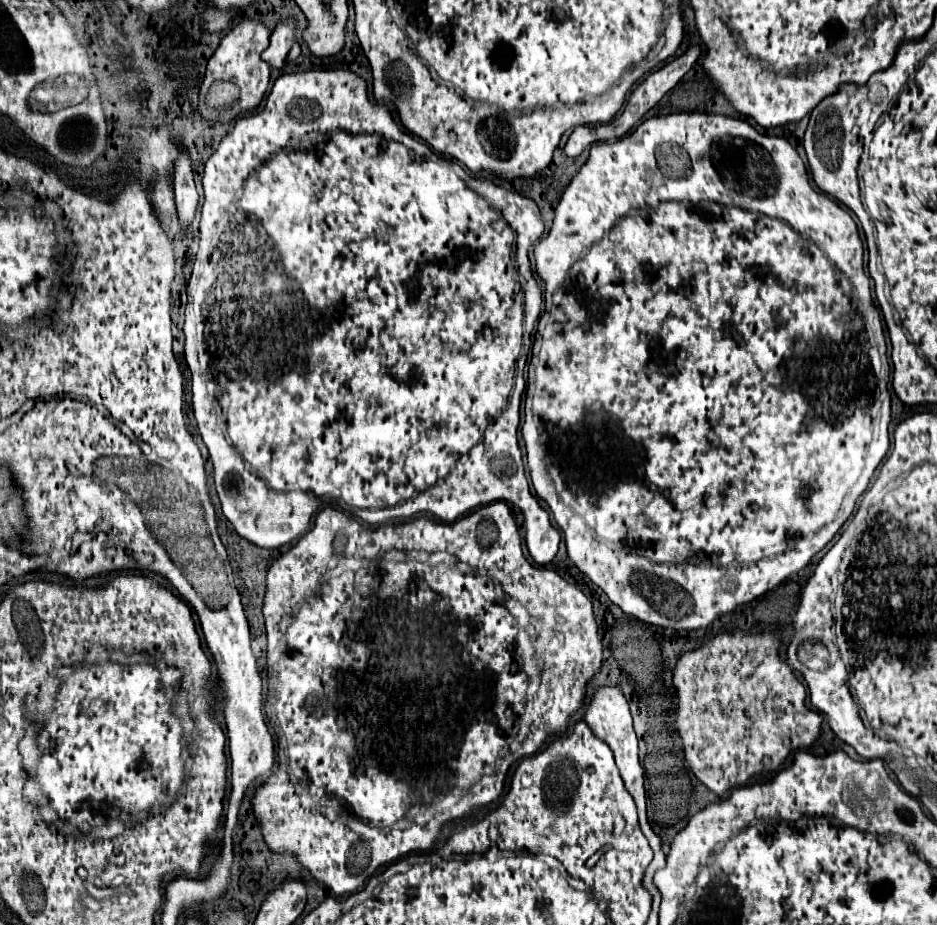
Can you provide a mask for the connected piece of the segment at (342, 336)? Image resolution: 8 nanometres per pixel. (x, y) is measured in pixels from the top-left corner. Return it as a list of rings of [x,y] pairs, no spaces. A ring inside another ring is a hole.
[[[316,69],[280,76],[274,82],[266,106],[254,116],[240,118],[234,124],[234,130],[220,142],[218,150],[206,162],[202,184],[206,196],[204,202],[222,202],[226,196],[234,196],[240,184],[244,184],[232,208],[230,248],[248,248],[250,242],[258,240],[258,230],[252,226],[264,226],[268,240],[272,240],[272,252],[276,252],[272,276],[256,280],[244,296],[240,296],[240,292],[224,292],[224,296],[212,296],[212,300],[208,300],[204,288],[188,288],[186,320],[196,324],[196,332],[192,332],[192,348],[204,352],[204,356],[188,356],[186,360],[192,374],[192,408],[199,434],[214,464],[214,480],[222,512],[232,522],[234,530],[260,548],[280,548],[308,530],[310,518],[324,496],[336,496],[348,506],[368,510],[358,512],[358,518],[368,524],[382,524],[392,518],[406,520],[416,514],[432,514],[440,520],[452,522],[476,506],[504,500],[518,506],[524,514],[530,556],[536,564],[550,564],[560,546],[560,530],[552,526],[548,512],[540,508],[531,493],[518,446],[518,406],[526,389],[524,369],[533,343],[533,330],[542,314],[542,292],[532,278],[528,259],[528,250],[544,234],[538,206],[530,198],[522,198],[518,192],[470,176],[456,162],[438,156],[424,142],[406,134],[392,120],[384,104],[368,98],[366,82],[346,69]],[[470,182],[484,182],[484,198]],[[234,226],[242,226],[242,242],[246,244],[236,242],[236,234],[232,234]],[[528,288],[532,288],[532,308],[528,307]]]

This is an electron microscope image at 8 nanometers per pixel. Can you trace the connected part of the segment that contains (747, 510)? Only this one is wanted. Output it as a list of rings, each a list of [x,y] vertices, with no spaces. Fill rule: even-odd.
[[[678,112],[678,114],[668,114],[668,116],[654,116],[654,118],[644,120],[632,134],[628,134],[622,140],[616,140],[610,144],[594,144],[590,150],[588,162],[572,178],[572,182],[564,190],[560,204],[556,206],[554,212],[556,212],[556,216],[554,216],[554,224],[552,224],[548,236],[544,236],[534,246],[536,272],[546,284],[546,290],[544,290],[545,310],[550,309],[550,320],[542,332],[542,348],[540,348],[540,356],[538,356],[540,362],[536,366],[536,388],[534,388],[532,406],[530,406],[530,410],[526,410],[525,421],[521,426],[521,434],[527,451],[527,466],[530,468],[530,476],[532,476],[532,486],[536,490],[536,494],[548,504],[558,528],[564,532],[568,558],[576,564],[576,568],[582,574],[586,574],[598,588],[602,588],[606,592],[606,596],[616,606],[620,606],[628,616],[634,616],[634,618],[646,622],[646,624],[652,624],[652,626],[672,628],[672,630],[706,628],[718,616],[730,614],[738,606],[756,600],[758,596],[762,596],[768,590],[782,584],[790,574],[802,570],[810,562],[810,558],[822,550],[832,540],[832,536],[836,535],[844,522],[848,520],[848,516],[854,510],[854,504],[860,495],[866,491],[876,466],[880,464],[880,460],[884,458],[884,454],[890,448],[888,424],[882,422],[882,410],[874,412],[874,422],[872,422],[874,404],[876,402],[884,404],[884,400],[888,398],[890,366],[888,366],[886,356],[887,349],[886,342],[884,342],[881,313],[872,300],[870,278],[864,274],[864,262],[862,262],[864,248],[862,248],[862,240],[858,236],[856,222],[842,204],[838,204],[836,200],[832,200],[830,196],[826,196],[824,192],[820,192],[812,184],[806,164],[802,162],[802,158],[790,146],[788,140],[778,138],[778,136],[766,136],[766,134],[758,132],[754,126],[750,126],[748,122],[738,120],[738,118],[730,118],[730,116],[722,116],[722,114],[698,114],[698,112]],[[662,142],[666,142],[666,144],[670,142],[670,176],[676,174],[676,178],[672,178],[672,180],[668,178],[668,174],[662,172],[658,158],[656,158],[656,150],[658,150],[658,146],[662,146]],[[718,168],[734,168],[734,176],[738,176],[738,178],[744,176],[744,180],[748,180],[748,176],[752,176],[752,190],[744,192],[744,190],[729,188],[721,178]]]

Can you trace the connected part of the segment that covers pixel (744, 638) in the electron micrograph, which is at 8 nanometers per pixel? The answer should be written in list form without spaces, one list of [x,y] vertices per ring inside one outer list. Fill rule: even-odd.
[[[718,634],[698,652],[684,654],[676,664],[676,726],[684,740],[686,760],[698,780],[718,796],[744,784],[750,776],[778,770],[792,752],[810,746],[820,732],[822,716],[804,706],[804,686],[778,658],[778,646],[780,640],[774,634]],[[738,706],[744,708],[736,712]],[[764,708],[768,712],[760,714]]]

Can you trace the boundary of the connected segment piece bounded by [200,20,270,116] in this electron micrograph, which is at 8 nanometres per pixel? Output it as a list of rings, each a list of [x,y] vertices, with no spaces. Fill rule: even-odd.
[[[242,20],[240,24],[236,24],[220,42],[218,50],[214,52],[214,56],[208,60],[208,68],[206,68],[206,76],[200,88],[200,114],[202,112],[202,102],[204,96],[208,92],[208,88],[212,86],[212,82],[216,80],[224,80],[224,82],[232,82],[240,88],[240,102],[234,108],[234,114],[242,114],[242,112],[250,112],[254,108],[258,108],[258,104],[264,98],[264,92],[268,90],[268,82],[270,82],[270,68],[268,64],[260,58],[260,54],[268,48],[268,36],[270,30],[256,20]]]

